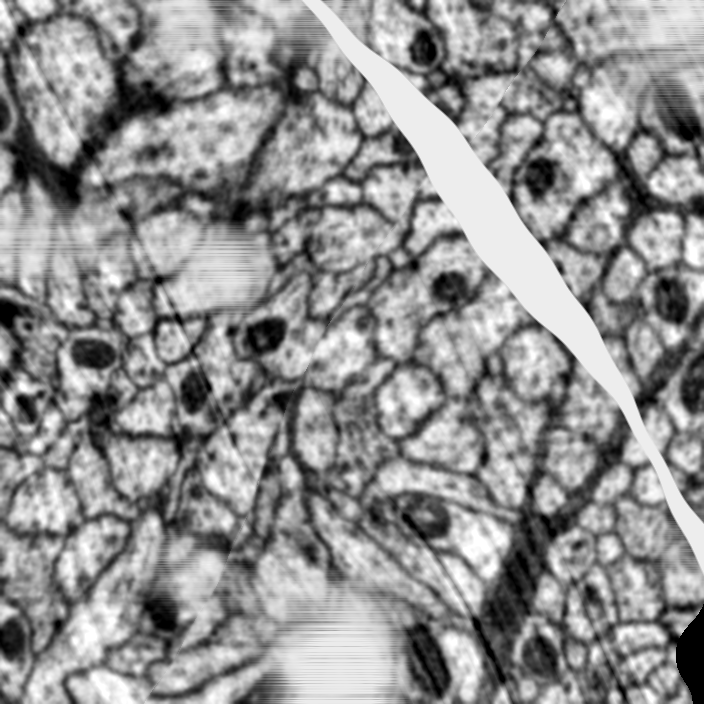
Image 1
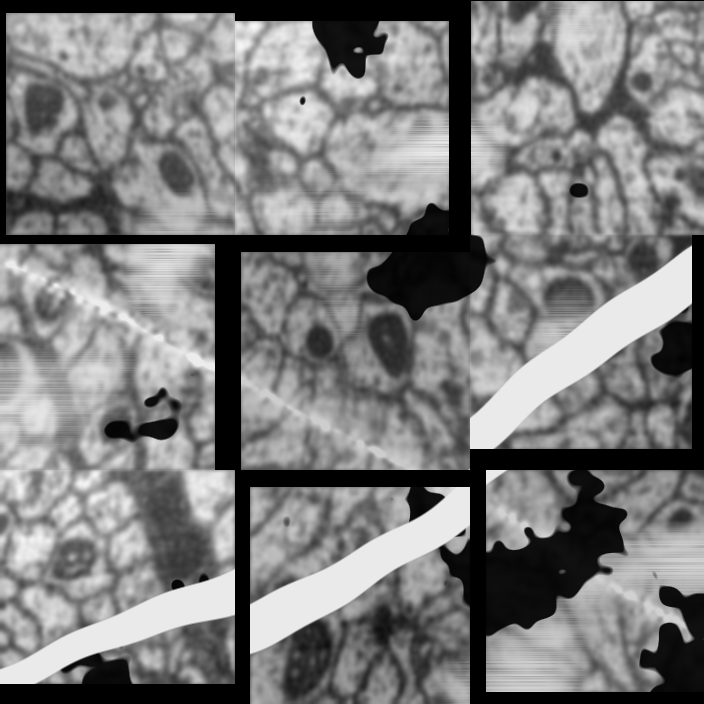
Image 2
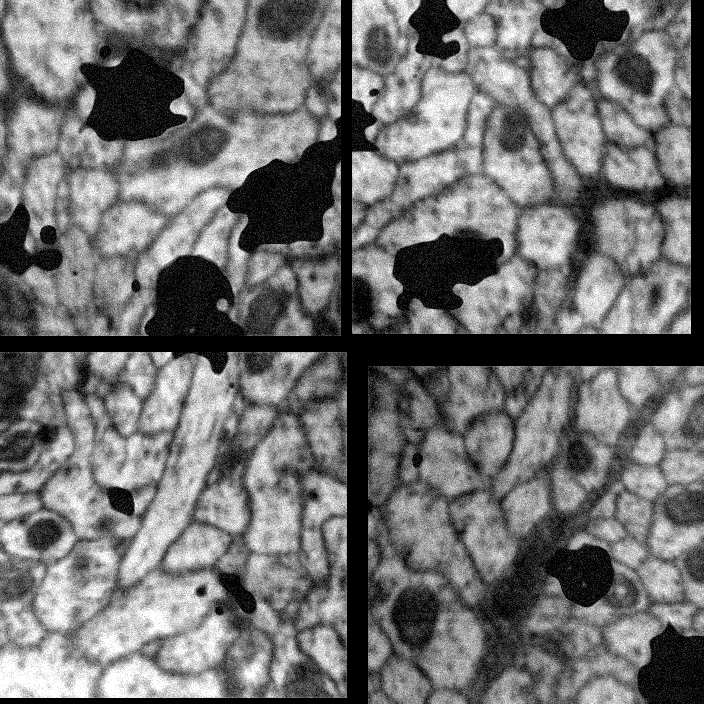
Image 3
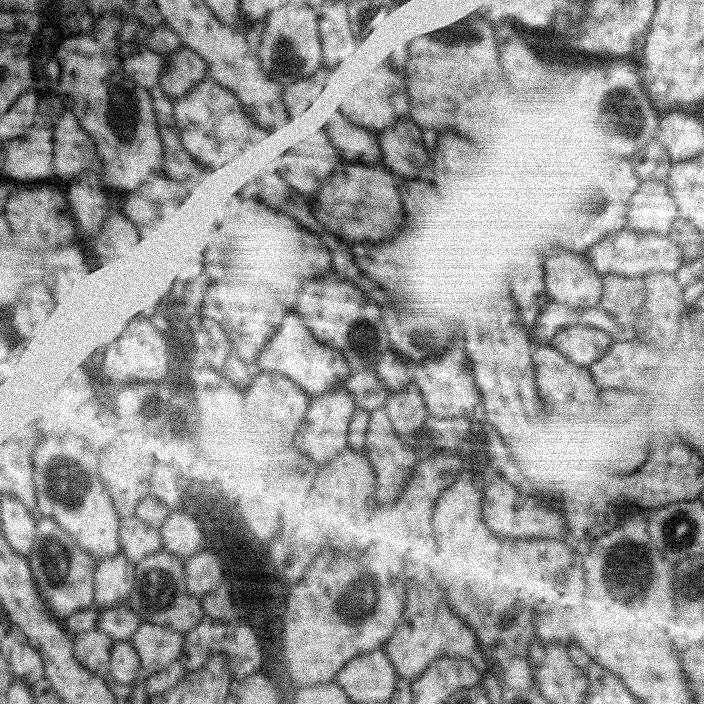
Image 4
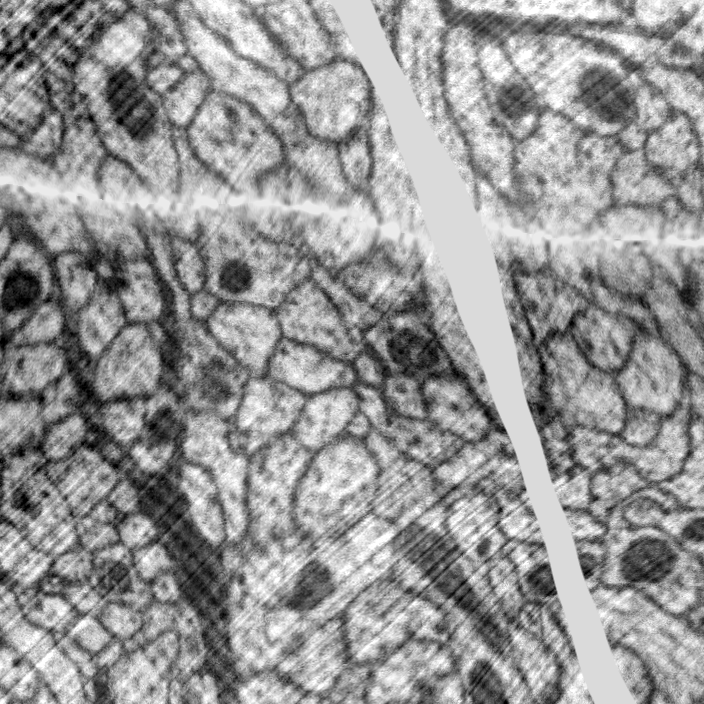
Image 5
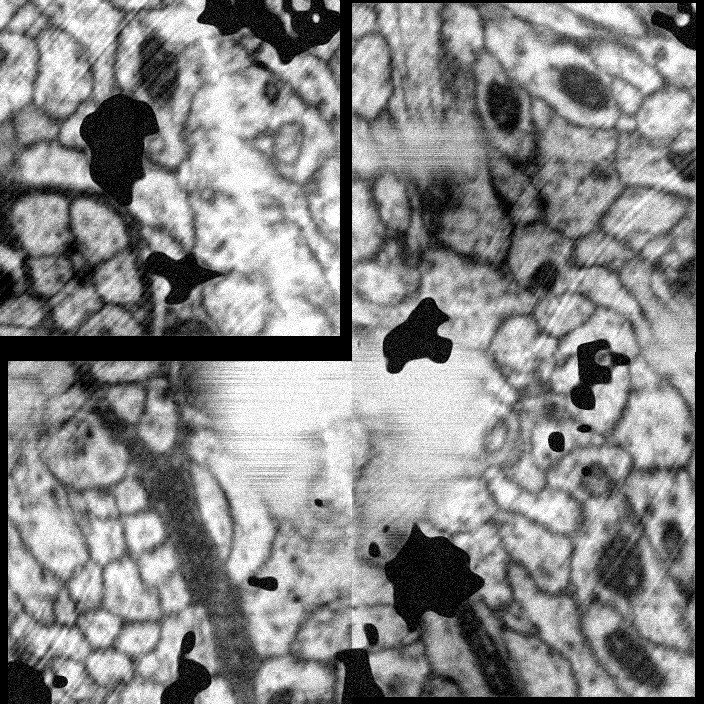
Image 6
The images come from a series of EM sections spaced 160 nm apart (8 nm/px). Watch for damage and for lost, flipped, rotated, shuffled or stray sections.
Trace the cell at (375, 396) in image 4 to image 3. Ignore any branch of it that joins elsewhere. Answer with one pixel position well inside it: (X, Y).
(420, 408)

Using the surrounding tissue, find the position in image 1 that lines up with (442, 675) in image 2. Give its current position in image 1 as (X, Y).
(258, 678)

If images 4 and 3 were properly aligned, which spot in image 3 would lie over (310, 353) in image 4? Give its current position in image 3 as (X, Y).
(449, 373)

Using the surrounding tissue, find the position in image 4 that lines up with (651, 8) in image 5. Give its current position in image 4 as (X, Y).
(673, 22)

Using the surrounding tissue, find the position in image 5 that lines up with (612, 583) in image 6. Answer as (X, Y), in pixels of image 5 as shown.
(644, 575)

